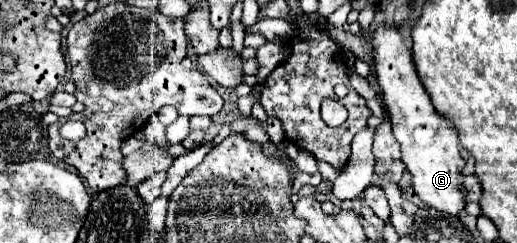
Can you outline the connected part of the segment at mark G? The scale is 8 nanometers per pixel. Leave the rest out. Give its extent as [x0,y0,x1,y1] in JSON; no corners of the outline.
[372,26,466,216]

